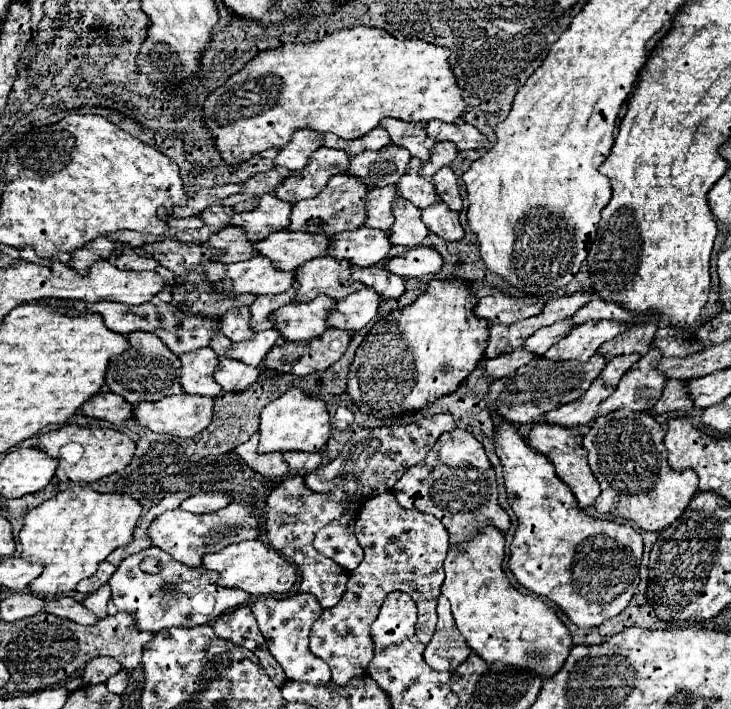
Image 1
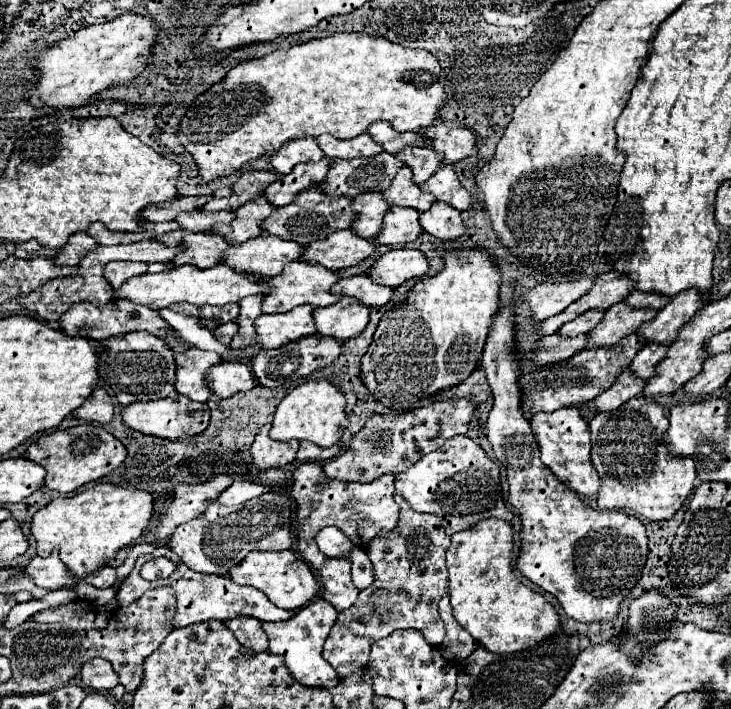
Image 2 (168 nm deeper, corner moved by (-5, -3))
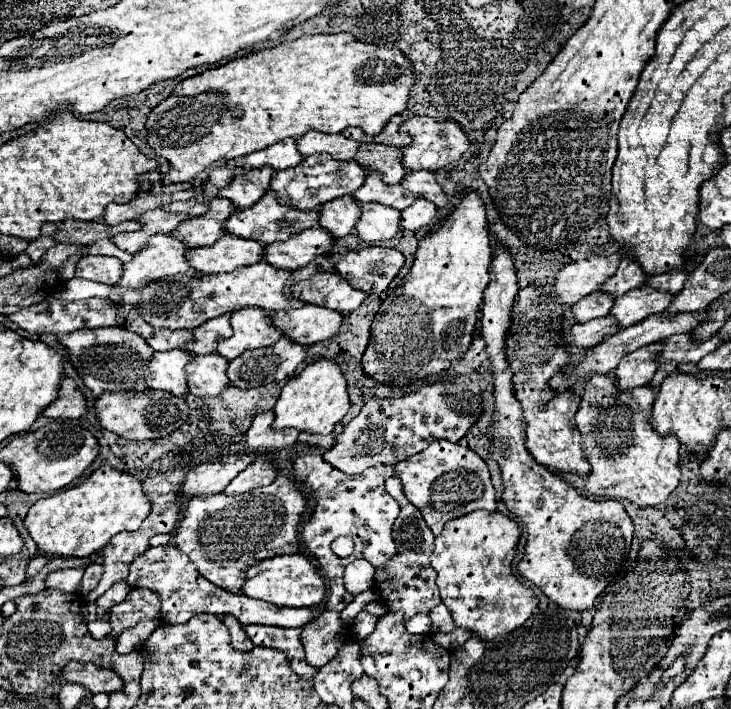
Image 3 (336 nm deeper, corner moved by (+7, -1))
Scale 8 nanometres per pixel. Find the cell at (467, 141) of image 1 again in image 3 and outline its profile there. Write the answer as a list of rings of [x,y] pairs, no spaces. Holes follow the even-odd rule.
[[[412,117],[404,123],[412,137],[412,143],[404,147],[404,167],[408,169],[424,169],[436,171],[460,159],[460,155],[468,149],[466,133],[454,121],[434,121],[432,117]]]

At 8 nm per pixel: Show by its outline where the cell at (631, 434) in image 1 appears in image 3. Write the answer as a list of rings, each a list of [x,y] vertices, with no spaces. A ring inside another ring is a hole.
[[[614,373],[592,375],[584,387],[584,395],[576,413],[576,425],[582,435],[582,451],[590,463],[590,475],[586,479],[586,493],[600,499],[628,499],[638,507],[654,507],[666,501],[680,481],[678,449],[680,441],[674,435],[658,435],[650,425],[652,405],[656,391],[652,387],[636,387],[632,391],[618,391],[614,385]]]

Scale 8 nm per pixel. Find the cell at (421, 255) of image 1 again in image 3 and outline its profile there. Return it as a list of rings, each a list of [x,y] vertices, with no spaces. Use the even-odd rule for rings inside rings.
[[[388,247],[350,251],[336,265],[338,273],[364,293],[382,293],[404,265],[404,255]]]

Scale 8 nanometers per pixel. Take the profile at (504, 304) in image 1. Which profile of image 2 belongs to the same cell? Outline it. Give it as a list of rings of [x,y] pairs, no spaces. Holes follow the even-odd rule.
[[[590,275],[584,279],[576,279],[576,281],[566,281],[566,283],[544,283],[534,287],[526,301],[534,313],[536,321],[544,321],[552,315],[562,313],[570,303],[574,303],[576,299],[580,299],[582,295],[586,295],[592,285],[596,283],[598,275]]]

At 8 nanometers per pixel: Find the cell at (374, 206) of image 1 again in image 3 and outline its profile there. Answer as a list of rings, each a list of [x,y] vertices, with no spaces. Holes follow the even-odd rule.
[[[352,195],[338,197],[336,201],[328,201],[320,211],[320,223],[326,231],[330,231],[332,237],[346,237],[350,235],[358,221],[360,221],[360,203]]]

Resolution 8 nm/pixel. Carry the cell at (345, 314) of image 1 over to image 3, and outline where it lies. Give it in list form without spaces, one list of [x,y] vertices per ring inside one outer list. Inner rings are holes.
[[[310,303],[300,309],[292,309],[286,313],[278,311],[272,315],[272,325],[282,329],[284,335],[292,341],[302,345],[312,345],[328,337],[336,337],[340,321],[344,321],[344,315]]]

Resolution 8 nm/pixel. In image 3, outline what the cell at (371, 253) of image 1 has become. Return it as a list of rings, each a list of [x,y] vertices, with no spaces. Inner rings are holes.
[[[316,227],[316,229],[300,231],[284,243],[266,245],[264,259],[280,269],[296,271],[306,267],[312,259],[320,255],[332,253],[332,249],[334,249],[334,237],[326,229]]]

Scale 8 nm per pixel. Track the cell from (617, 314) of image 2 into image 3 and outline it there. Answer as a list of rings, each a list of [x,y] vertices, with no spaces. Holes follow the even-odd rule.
[[[638,287],[624,293],[622,297],[616,297],[610,315],[616,319],[616,325],[624,329],[650,315],[662,313],[670,305],[670,301],[670,293],[662,293],[652,287]]]

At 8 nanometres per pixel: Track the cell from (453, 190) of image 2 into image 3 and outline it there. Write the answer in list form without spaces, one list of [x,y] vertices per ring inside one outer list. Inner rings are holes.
[[[410,171],[400,185],[404,189],[408,189],[414,197],[424,197],[424,199],[432,201],[436,207],[446,207],[448,205],[448,197],[446,197],[444,189],[438,185],[434,173]]]

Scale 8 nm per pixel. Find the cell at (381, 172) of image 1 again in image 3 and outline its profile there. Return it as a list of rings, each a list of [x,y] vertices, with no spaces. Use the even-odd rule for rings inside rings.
[[[314,153],[304,157],[304,161],[292,169],[276,171],[270,189],[278,193],[278,199],[286,205],[292,205],[296,209],[316,209],[318,205],[324,205],[326,201],[332,201],[336,197],[352,195],[356,189],[362,187],[366,173],[372,169],[364,169],[356,165],[356,161],[336,161],[328,157],[328,153]]]

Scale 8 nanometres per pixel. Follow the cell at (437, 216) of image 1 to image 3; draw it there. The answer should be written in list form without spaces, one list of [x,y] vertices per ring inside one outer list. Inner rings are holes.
[[[416,199],[414,205],[402,211],[402,227],[410,231],[420,231],[430,225],[430,221],[436,217],[436,205],[428,199]]]

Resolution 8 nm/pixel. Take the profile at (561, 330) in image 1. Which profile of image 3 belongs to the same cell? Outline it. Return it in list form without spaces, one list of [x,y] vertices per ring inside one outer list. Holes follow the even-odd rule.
[[[596,291],[596,293],[590,293],[588,297],[582,297],[576,305],[572,305],[570,313],[576,323],[584,323],[584,321],[596,319],[596,317],[606,317],[612,303],[614,303],[612,295]]]

